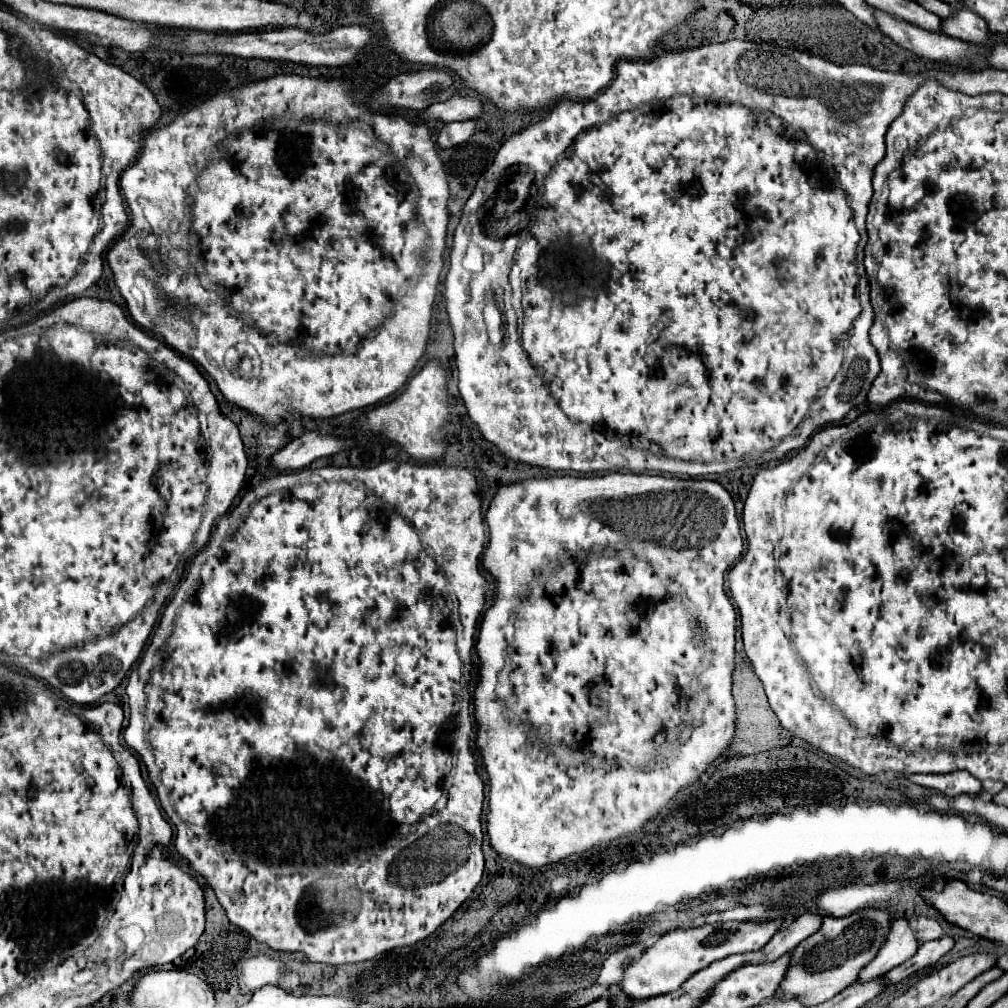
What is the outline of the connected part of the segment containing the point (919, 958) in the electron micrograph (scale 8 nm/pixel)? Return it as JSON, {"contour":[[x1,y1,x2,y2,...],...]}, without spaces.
{"contour":[[940,937,940,939,934,939,934,941,922,943,920,949,918,949,918,953,916,953,910,961,906,961,906,963,898,965,898,969,892,969,890,973,886,973,888,983,898,983,898,981,910,977,910,975,916,973,916,971,934,965,934,963,936,963,940,957,944,957,952,947,954,947,954,939,952,939,952,937]]}

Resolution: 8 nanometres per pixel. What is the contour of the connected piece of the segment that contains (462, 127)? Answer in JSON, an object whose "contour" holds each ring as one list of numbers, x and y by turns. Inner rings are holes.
{"contour":[[474,121,448,123,448,125,444,125,444,129,440,131,436,143,438,143,442,149,448,149,448,147,454,147,454,145,460,145,460,143,468,141,474,133,476,133,476,123,474,123]]}

